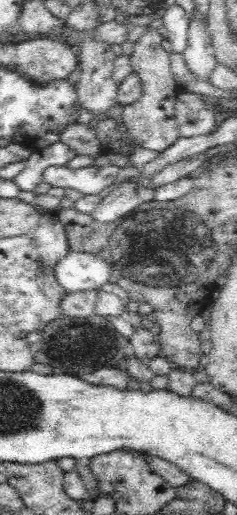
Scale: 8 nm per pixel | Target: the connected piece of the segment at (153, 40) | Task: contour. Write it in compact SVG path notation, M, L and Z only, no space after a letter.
M149 30L134 44L134 53L130 56L130 61L133 71L142 82L142 93L135 102L124 105L121 115L123 124L129 129L131 136L139 141L139 146L159 153L163 153L179 138L174 104L180 91L169 69L170 50L163 49L161 41L162 35L159 30Z

